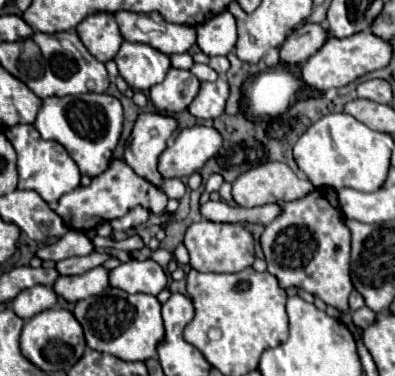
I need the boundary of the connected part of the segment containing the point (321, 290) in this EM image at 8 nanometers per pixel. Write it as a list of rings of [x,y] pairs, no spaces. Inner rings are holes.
[[[316,188],[314,192],[310,192],[308,196],[282,204],[284,212],[266,226],[260,244],[268,262],[268,272],[274,274],[280,282],[282,288],[304,288],[306,292],[322,298],[328,306],[334,306],[342,316],[342,322],[351,332],[356,332],[358,328],[352,322],[352,312],[348,306],[348,296],[352,292],[352,280],[350,276],[350,251],[351,251],[351,232],[344,224],[342,218],[342,210],[338,206],[338,198],[336,198],[336,190],[334,188]]]

